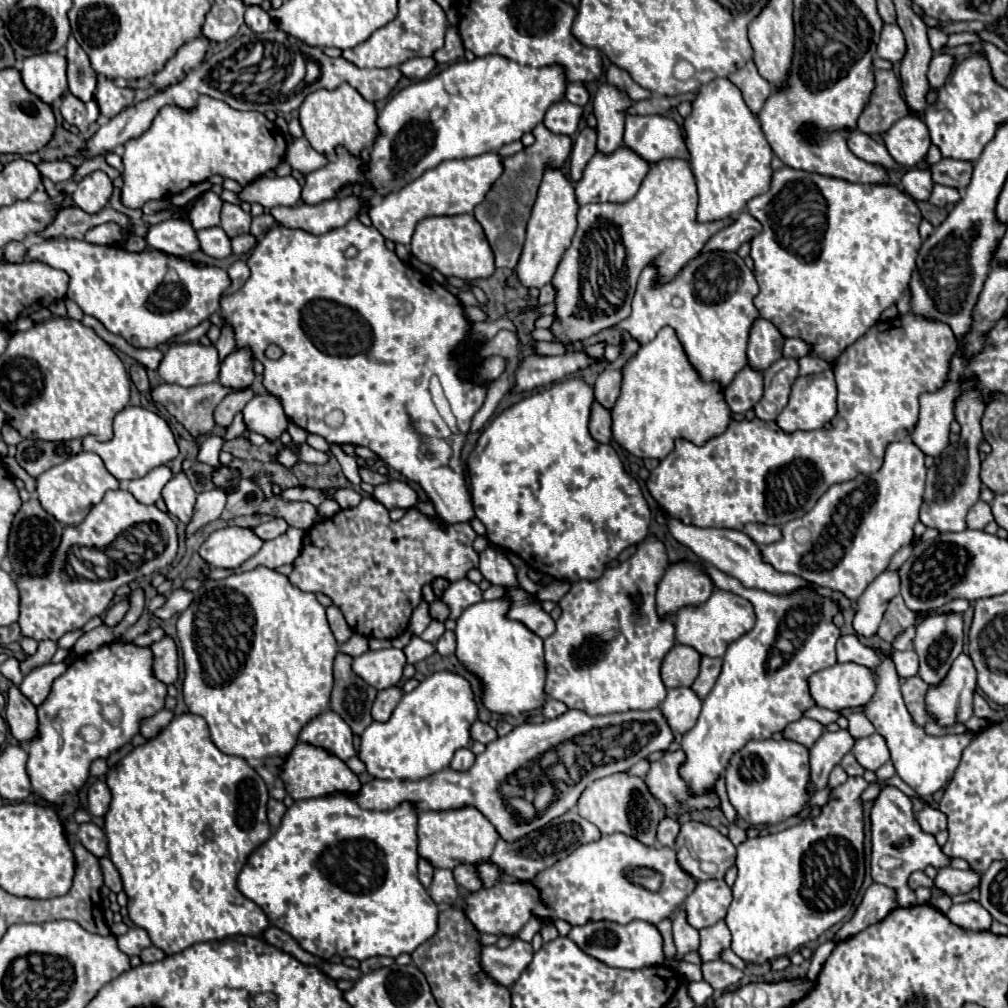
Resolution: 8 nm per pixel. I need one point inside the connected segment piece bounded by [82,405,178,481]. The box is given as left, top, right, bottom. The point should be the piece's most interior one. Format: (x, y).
(142, 440)

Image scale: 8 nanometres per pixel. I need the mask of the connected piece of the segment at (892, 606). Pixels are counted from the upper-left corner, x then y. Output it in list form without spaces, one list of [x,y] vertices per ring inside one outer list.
[[[896,595],[890,603],[888,603],[888,609],[884,613],[884,619],[882,619],[882,625],[878,629],[878,637],[892,643],[894,639],[898,639],[908,627],[912,625],[920,625],[920,621],[928,619],[928,617],[934,617],[936,613],[948,613],[948,611],[934,611],[934,613],[916,613],[916,611],[910,611],[902,597]]]

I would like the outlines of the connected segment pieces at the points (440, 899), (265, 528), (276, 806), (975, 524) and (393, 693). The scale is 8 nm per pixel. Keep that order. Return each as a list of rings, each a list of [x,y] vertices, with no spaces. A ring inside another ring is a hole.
[[[450,869],[434,871],[434,881],[432,881],[428,893],[434,899],[434,903],[438,903],[440,907],[452,907],[460,901],[460,891],[458,891],[458,885],[456,885]]]
[[[272,519],[268,523],[258,525],[254,531],[256,531],[258,537],[262,537],[264,541],[268,541],[268,539],[276,539],[278,535],[286,533],[286,529],[288,529],[288,523],[284,519]]]
[[[270,799],[268,801],[268,823],[272,829],[278,829],[280,827],[280,821],[282,821],[282,815],[284,815],[286,807],[282,801],[276,801],[276,799]]]
[[[976,501],[972,509],[968,511],[968,527],[970,529],[984,529],[990,521],[994,521],[994,515],[990,511],[990,505],[984,501]]]
[[[390,687],[390,689],[384,689],[384,691],[378,691],[378,697],[372,705],[372,719],[374,721],[388,721],[392,717],[392,711],[396,709],[398,701],[400,701],[402,693],[398,687]]]

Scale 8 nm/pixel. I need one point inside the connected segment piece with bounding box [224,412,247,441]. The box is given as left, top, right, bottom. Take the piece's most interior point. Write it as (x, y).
(237, 427)

